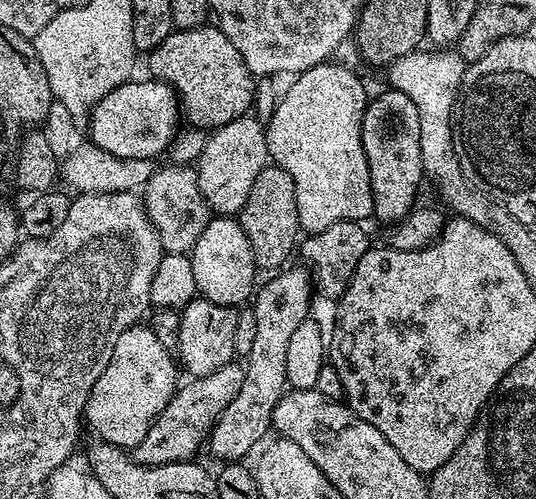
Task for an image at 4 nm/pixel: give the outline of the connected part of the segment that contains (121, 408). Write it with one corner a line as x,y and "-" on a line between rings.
137,324
122,332
118,344
114,344
114,356
110,356
110,364
106,364
106,372
98,376
88,405
84,407
84,418
87,425
88,422
92,425
95,437
115,446
137,446
176,394
176,370
178,366
173,355
162,348
151,325

